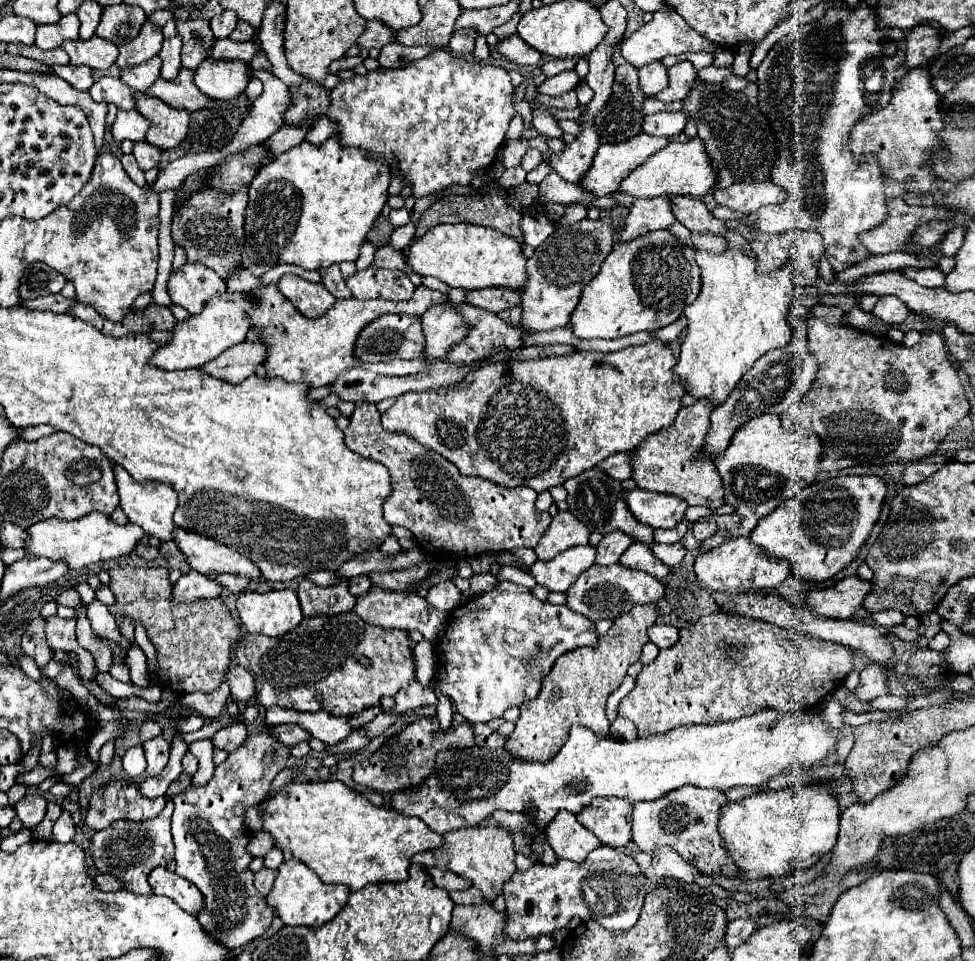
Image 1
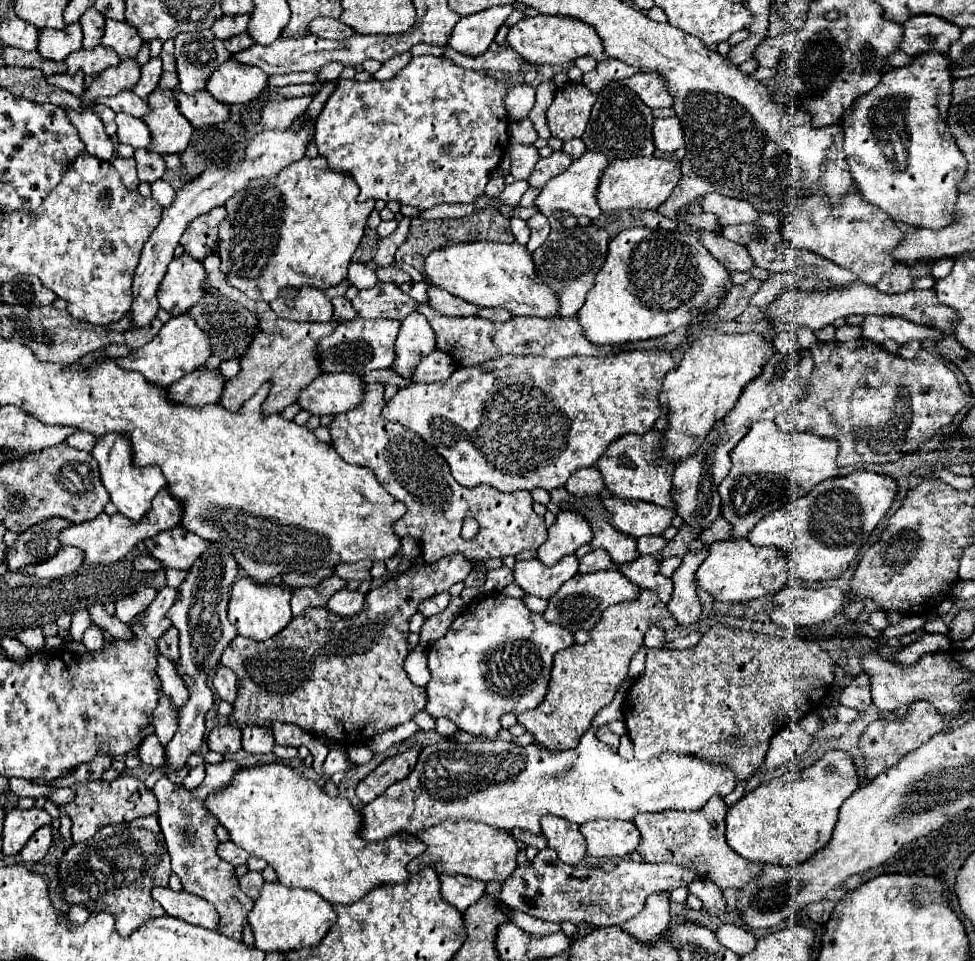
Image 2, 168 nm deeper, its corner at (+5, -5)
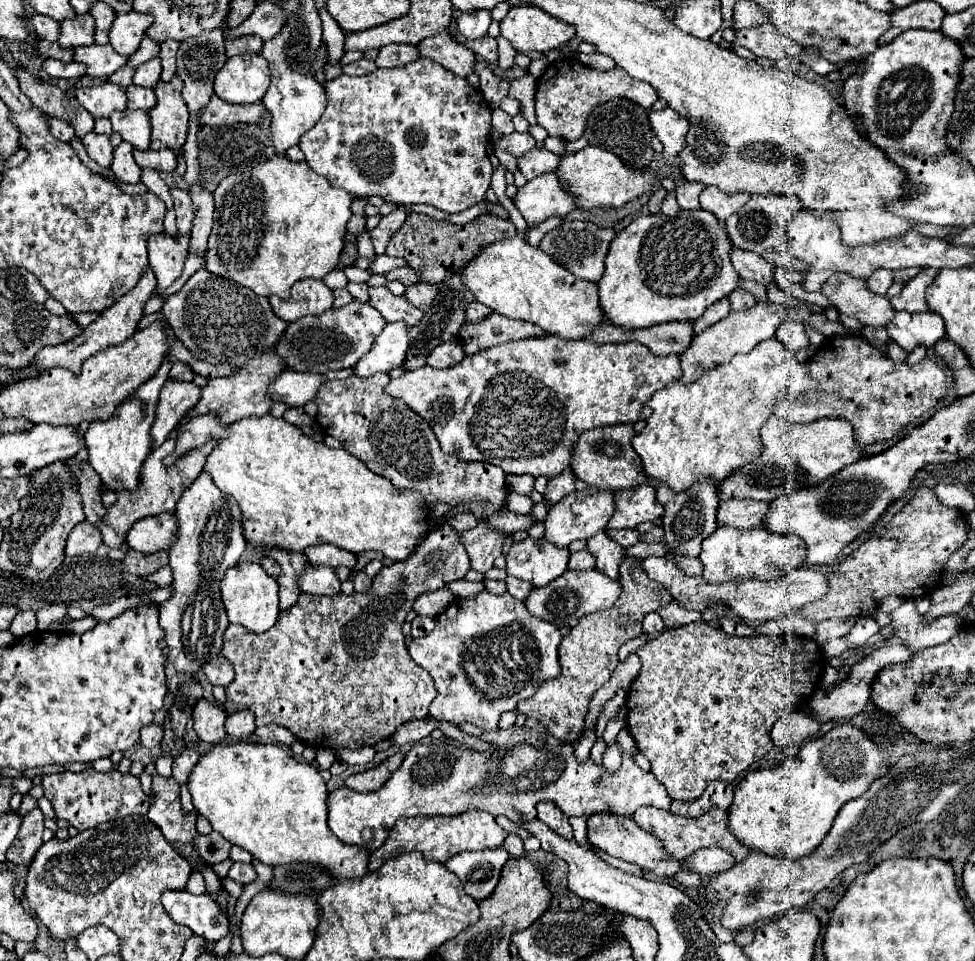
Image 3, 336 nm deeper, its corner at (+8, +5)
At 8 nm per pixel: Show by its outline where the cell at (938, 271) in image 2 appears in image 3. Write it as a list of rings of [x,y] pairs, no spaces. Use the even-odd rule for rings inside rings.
[[[937,268],[921,270],[915,278],[911,278],[905,284],[903,292],[891,300],[893,308],[895,310],[909,310],[909,312],[923,312],[923,310],[927,310],[929,306],[925,304],[925,290],[927,290],[927,286],[933,282],[933,278],[937,274],[939,274]]]

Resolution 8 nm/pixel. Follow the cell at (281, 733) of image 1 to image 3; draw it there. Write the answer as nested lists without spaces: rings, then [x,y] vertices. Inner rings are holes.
[[[239,710],[235,714],[229,714],[225,722],[227,734],[233,736],[235,740],[247,740],[255,734],[255,722],[253,722],[253,712],[249,710]]]

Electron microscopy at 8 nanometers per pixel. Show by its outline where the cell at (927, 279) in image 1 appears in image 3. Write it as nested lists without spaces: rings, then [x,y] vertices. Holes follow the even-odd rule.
[[[881,268],[877,272],[873,272],[871,278],[867,278],[867,284],[869,284],[869,290],[875,292],[875,294],[885,294],[889,290],[889,286],[893,284],[893,274],[891,270],[887,268]]]

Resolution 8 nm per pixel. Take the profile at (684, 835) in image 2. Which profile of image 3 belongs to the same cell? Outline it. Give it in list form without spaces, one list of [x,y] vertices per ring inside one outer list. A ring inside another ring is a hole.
[[[641,806],[633,814],[633,820],[643,830],[651,832],[653,836],[657,836],[663,842],[663,848],[665,848],[667,856],[673,858],[673,860],[683,860],[685,856],[689,856],[689,854],[693,854],[693,852],[697,852],[701,848],[709,848],[709,846],[725,848],[725,852],[729,852],[731,856],[735,856],[735,864],[739,864],[741,860],[745,860],[747,854],[749,854],[749,848],[745,848],[743,844],[739,844],[735,840],[735,836],[729,832],[729,828],[727,828],[727,812],[719,810],[719,808],[711,808],[707,814],[703,814],[699,818],[689,818],[689,816],[673,814],[669,810]]]

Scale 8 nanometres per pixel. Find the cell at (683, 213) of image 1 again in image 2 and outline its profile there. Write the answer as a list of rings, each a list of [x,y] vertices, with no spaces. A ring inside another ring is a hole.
[[[680,224],[678,228],[680,230],[686,230],[686,232],[700,232],[700,238],[702,238],[704,246],[728,270],[734,270],[734,272],[750,272],[756,266],[752,262],[752,258],[748,256],[748,252],[744,250],[744,246],[736,246],[734,242],[726,240],[722,234],[706,232],[706,230],[696,230],[696,228],[686,226],[686,224]]]

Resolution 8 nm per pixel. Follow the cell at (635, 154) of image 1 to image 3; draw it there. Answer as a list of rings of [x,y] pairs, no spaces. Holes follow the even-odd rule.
[[[557,170],[535,176],[519,188],[513,204],[529,226],[537,226],[549,216],[565,216],[577,208],[577,200],[573,200],[573,194],[561,184]]]

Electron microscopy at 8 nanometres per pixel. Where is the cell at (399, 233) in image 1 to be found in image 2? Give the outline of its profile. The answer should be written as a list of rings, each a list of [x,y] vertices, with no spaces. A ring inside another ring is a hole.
[[[402,218],[398,222],[398,228],[394,230],[394,234],[382,238],[378,242],[378,250],[376,250],[376,256],[372,258],[372,262],[376,266],[390,266],[394,262],[394,252],[396,248],[406,240],[406,234],[408,234],[408,228],[410,228],[410,218]]]

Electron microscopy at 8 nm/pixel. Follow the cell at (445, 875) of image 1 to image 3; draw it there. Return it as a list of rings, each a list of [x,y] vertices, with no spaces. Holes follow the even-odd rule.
[[[503,848],[487,852],[461,852],[445,862],[445,866],[457,874],[465,892],[473,900],[485,900],[493,894],[503,864],[509,860],[509,854]]]

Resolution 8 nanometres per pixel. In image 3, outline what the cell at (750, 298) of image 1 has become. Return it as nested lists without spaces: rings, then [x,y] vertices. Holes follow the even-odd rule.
[[[777,338],[763,340],[753,352],[737,354],[733,360],[705,370],[697,382],[685,384],[681,378],[677,378],[663,390],[657,390],[647,402],[653,414],[647,418],[647,426],[633,438],[633,448],[641,456],[647,476],[655,478],[657,482],[667,482],[675,492],[681,492],[703,478],[711,478],[715,484],[719,484],[733,470],[747,464],[761,452],[759,428],[771,416],[771,406],[777,396],[787,394],[793,396],[791,400],[795,400],[801,392],[811,390],[813,386],[815,380],[809,378],[805,364],[797,362]]]

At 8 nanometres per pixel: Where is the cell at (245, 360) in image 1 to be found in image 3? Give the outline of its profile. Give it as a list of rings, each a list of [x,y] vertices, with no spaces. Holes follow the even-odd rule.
[[[169,378],[159,394],[159,406],[155,414],[155,422],[151,428],[153,446],[161,446],[171,430],[181,422],[181,418],[197,404],[201,398],[201,388],[193,382],[173,380]]]

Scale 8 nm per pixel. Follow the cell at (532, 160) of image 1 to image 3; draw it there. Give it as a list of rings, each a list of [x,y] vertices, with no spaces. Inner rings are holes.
[[[513,132],[509,136],[501,136],[499,138],[499,148],[501,150],[507,150],[509,154],[513,154],[515,158],[521,158],[525,152],[529,152],[531,148],[535,148],[535,138],[525,132],[525,134],[519,134],[519,132]]]

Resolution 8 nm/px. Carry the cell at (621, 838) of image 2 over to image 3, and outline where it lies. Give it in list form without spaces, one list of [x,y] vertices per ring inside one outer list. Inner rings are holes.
[[[593,814],[587,818],[587,838],[595,848],[599,848],[599,850],[603,850],[615,858],[637,864],[647,872],[655,872],[657,876],[669,878],[681,870],[681,864],[677,860],[667,858],[663,844],[653,834],[645,832],[633,818],[617,816],[617,814]],[[663,860],[667,860],[667,862],[663,862]]]

